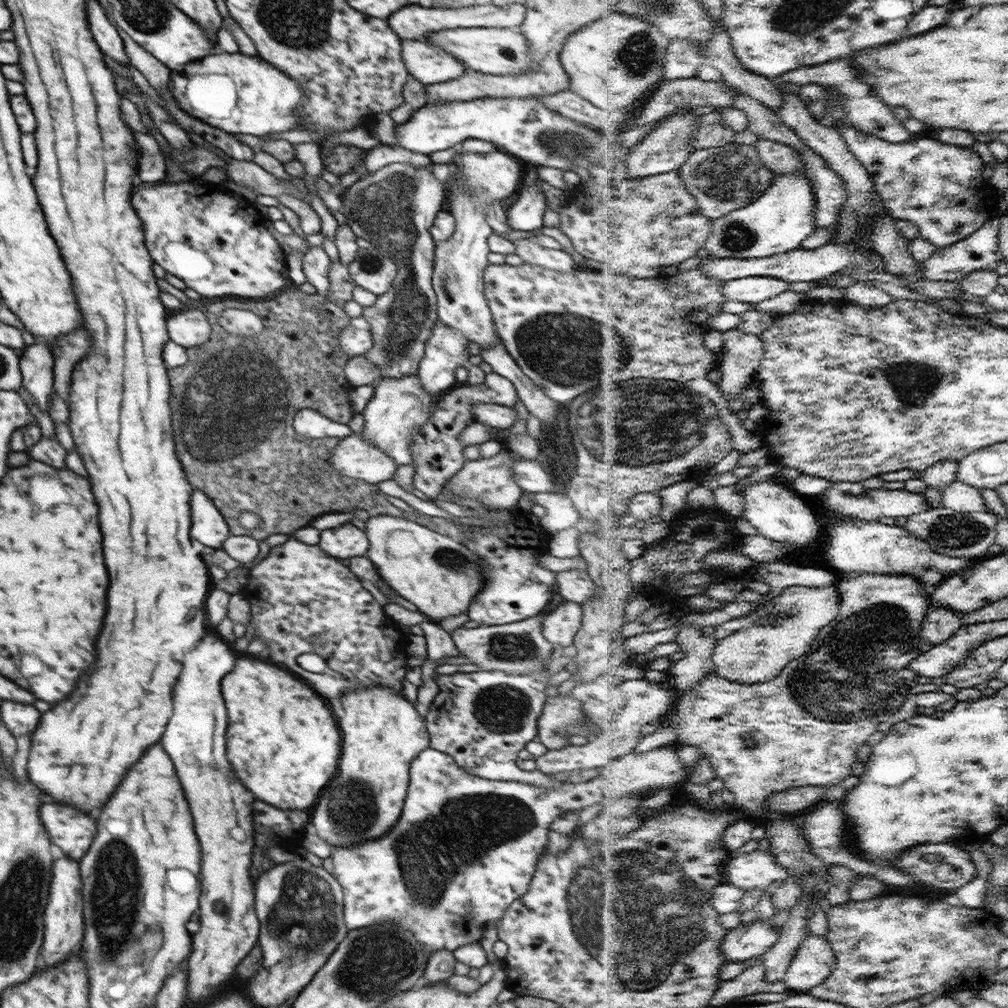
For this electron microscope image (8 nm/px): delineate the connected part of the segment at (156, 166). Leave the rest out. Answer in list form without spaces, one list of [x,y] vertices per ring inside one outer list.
[[[133,131],[134,139],[141,148],[142,154],[138,166],[138,181],[162,181],[167,174],[165,157],[154,136]]]

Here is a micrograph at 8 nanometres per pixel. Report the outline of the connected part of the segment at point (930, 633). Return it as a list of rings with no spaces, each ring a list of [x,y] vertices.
[[[930,607],[927,614],[923,638],[934,647],[948,642],[963,626],[964,614],[953,608]]]

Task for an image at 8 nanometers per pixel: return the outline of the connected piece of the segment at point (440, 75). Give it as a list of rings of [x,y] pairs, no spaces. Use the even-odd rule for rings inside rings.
[[[401,40],[401,55],[408,73],[425,86],[450,82],[472,72],[429,40]]]

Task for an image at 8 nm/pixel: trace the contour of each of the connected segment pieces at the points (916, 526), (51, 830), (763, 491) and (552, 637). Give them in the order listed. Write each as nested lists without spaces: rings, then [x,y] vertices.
[[[952,508],[930,509],[908,518],[904,525],[912,535],[930,542],[935,551],[949,554],[952,558],[973,558],[978,561],[988,557],[992,544],[997,544],[999,535],[998,515],[984,512],[959,513]]]
[[[42,804],[40,820],[56,852],[76,861],[86,854],[94,835],[100,831],[89,813],[60,804]]]
[[[775,476],[762,483],[750,485],[743,495],[746,500],[744,517],[757,528],[759,534],[776,542],[797,546],[793,553],[788,553],[789,558],[794,558],[799,548],[816,541],[824,531],[824,524],[817,513],[816,506],[811,505],[805,496],[796,492],[781,477]]]
[[[564,601],[543,620],[543,637],[556,647],[570,646],[581,628],[582,619],[582,604]]]

